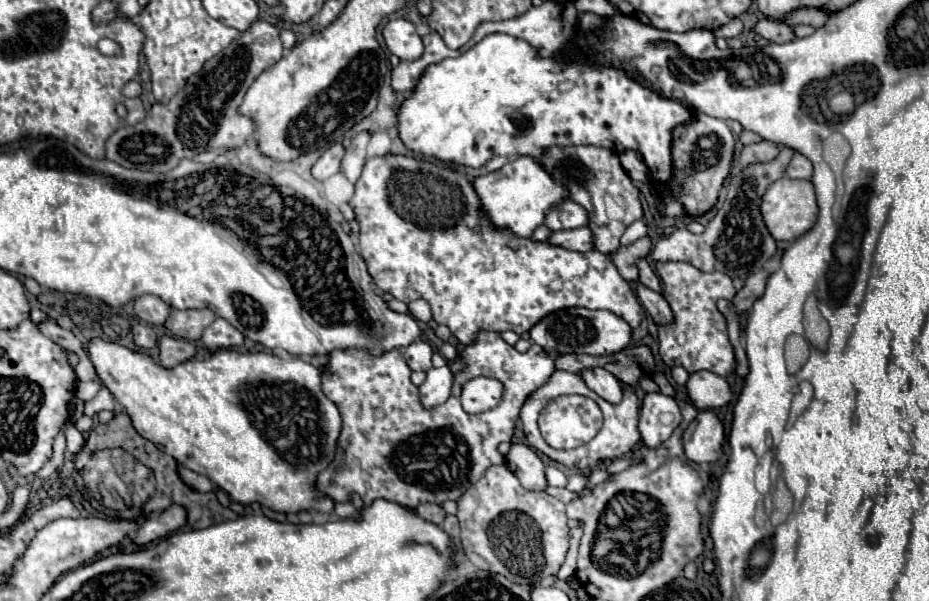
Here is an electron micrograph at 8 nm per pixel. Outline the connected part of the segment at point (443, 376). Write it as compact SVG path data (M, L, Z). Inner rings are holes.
M448 366L442 368L430 368L426 382L420 386L420 400L424 408L434 408L438 404L444 404L450 398L452 390L452 378Z

